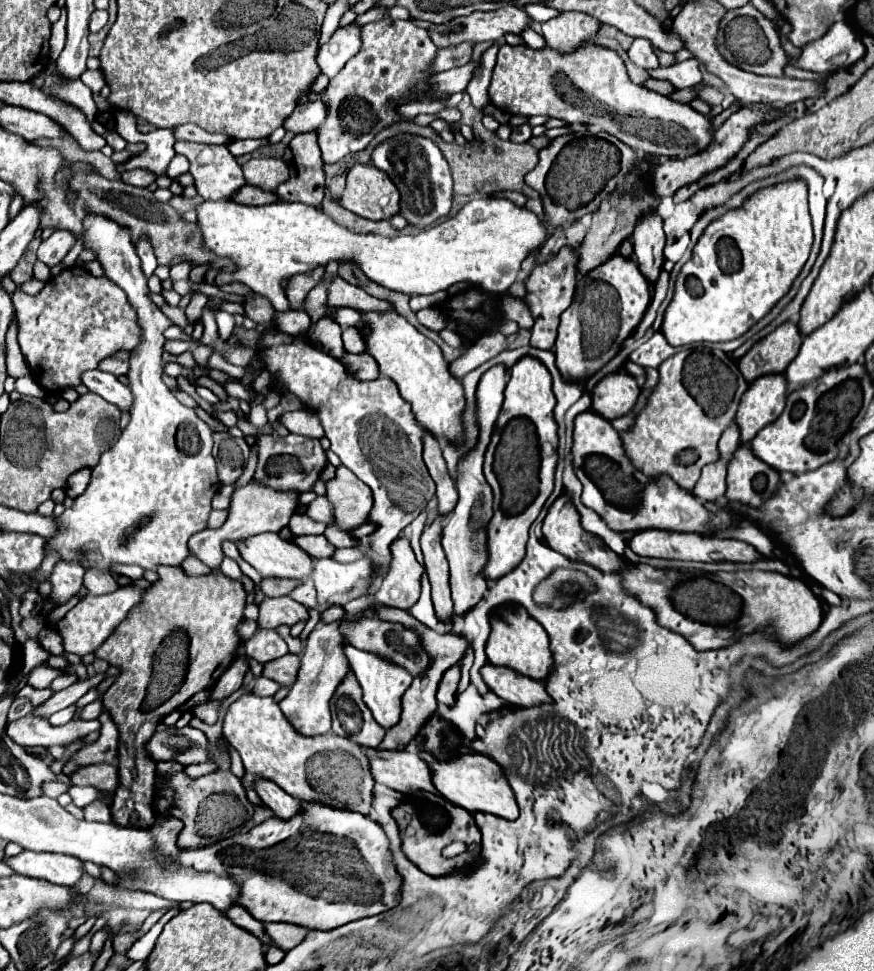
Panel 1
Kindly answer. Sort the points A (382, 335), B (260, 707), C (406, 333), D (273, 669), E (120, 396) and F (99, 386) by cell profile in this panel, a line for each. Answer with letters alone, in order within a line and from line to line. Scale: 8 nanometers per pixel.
A C
B
D
E F

